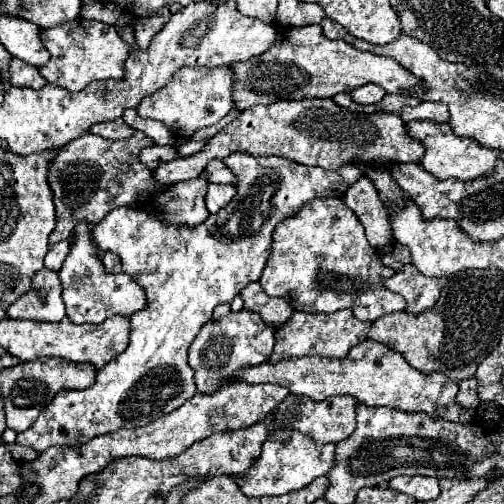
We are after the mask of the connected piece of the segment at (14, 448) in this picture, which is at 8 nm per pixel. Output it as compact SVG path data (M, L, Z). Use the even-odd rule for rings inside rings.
M10 444L8 450L12 452L12 458L14 458L16 462L30 462L30 460L34 460L34 458L38 456L34 450L24 448L24 446L20 446L20 444Z

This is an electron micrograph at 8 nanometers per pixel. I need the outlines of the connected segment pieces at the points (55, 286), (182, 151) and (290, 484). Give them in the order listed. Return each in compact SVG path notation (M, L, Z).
M50 270L50 276L36 274L32 288L20 296L14 304L8 306L8 316L14 320L38 320L38 322L58 322L64 314L62 302L62 284L58 272Z
M188 140L188 142L184 142L184 144L178 144L178 146L176 146L176 148L178 148L178 158L188 158L188 156L200 152L200 148L204 148L204 144L206 144L204 140L202 140L202 142Z
M276 430L262 444L262 454L248 468L248 476L236 480L248 496L278 496L308 486L314 478L326 476L334 464L334 444L316 444L310 436L295 430Z

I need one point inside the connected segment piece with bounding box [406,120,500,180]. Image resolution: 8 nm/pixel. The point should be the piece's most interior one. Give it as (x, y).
(447, 156)

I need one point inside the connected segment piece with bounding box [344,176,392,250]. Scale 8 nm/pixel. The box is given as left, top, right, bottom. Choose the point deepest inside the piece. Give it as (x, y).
(361, 197)

